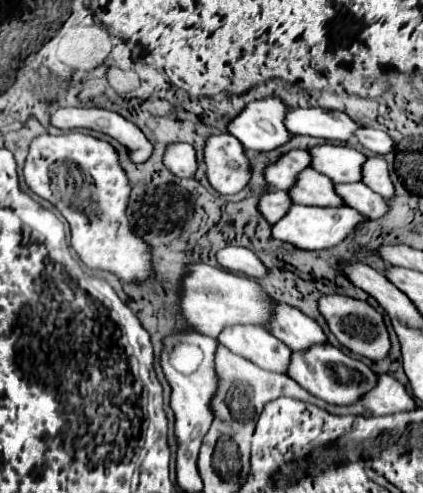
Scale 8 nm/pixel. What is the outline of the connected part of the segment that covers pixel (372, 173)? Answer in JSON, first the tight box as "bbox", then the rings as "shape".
{"bbox":[362,155,396,201],"shape":[[[378,155],[368,157],[366,167],[362,167],[362,171],[364,171],[362,183],[366,183],[372,191],[380,193],[386,201],[392,201],[396,197],[396,189],[394,189],[394,183],[390,179],[388,165],[386,165],[384,157],[378,157]]]}

